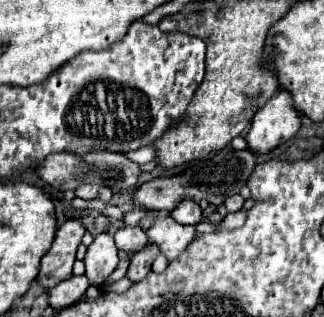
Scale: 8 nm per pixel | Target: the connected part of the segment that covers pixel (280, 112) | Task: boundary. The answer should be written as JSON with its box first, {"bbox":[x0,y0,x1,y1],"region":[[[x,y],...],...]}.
{"bbox":[246,90,300,154],"region":[[[280,90],[252,118],[252,128],[246,136],[248,148],[258,154],[268,154],[288,142],[300,130],[300,114],[292,108],[292,96]]]}

